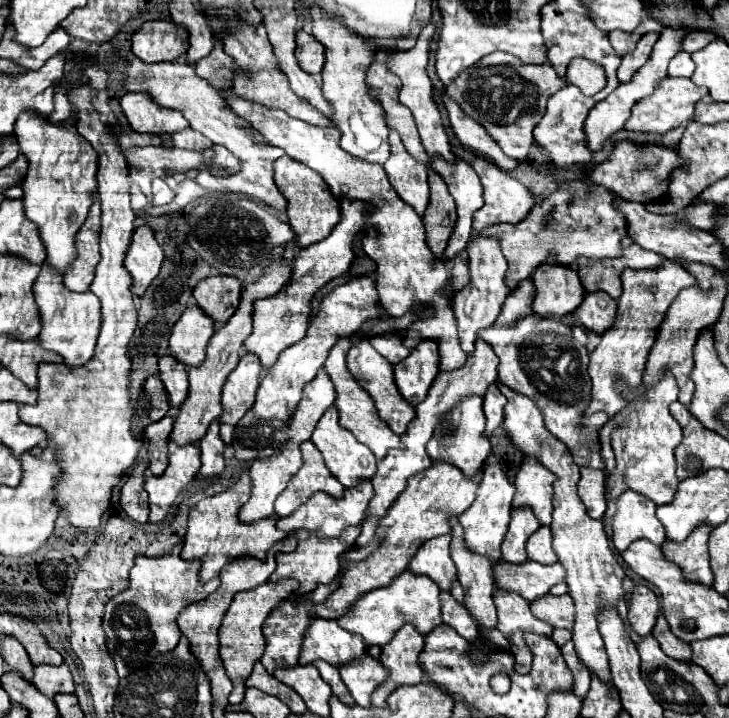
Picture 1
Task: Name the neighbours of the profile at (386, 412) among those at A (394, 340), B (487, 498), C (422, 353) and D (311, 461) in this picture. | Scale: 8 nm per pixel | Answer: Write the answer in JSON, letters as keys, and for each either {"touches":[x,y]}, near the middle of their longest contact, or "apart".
{"A":{"touches":[379,352]},"B":"apart","C":{"touches":[399,390]},"D":"apart"}

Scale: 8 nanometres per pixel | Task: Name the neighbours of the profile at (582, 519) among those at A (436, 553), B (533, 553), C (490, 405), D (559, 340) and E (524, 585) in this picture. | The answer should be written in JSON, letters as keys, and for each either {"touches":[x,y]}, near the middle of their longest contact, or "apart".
{"A":"apart","B":{"touches":[552,545]},"C":{"touches":[506,401]},"D":{"touches":[543,421]},"E":{"touches":[564,569]}}

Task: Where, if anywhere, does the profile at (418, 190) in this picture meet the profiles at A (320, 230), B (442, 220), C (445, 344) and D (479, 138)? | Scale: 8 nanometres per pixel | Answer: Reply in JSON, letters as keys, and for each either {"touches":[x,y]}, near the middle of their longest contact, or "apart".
{"A":"apart","B":{"touches":[428,188]},"C":{"touches":[398,194]},"D":"apart"}

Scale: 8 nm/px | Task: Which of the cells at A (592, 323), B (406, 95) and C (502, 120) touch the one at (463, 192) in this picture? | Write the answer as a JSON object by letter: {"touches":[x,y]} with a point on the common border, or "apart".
{"A":"apart","B":{"touches":[444,159]},"C":"apart"}

